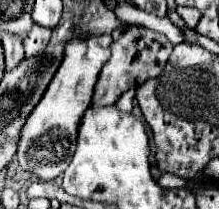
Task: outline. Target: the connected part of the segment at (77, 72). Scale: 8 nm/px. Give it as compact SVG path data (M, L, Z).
M101 34L101 36L89 36L89 38L77 38L75 36L65 44L65 56L63 56L59 70L55 72L51 84L47 86L47 92L43 94L39 104L33 108L33 112L29 114L29 118L27 118L27 122L21 130L17 158L19 158L19 166L23 170L37 174L41 180L53 180L65 170L65 162L67 162L65 158L61 158L61 160L59 158L39 160L39 150L43 150L41 140L53 128L61 128L63 138L77 136L77 130L81 126L81 118L91 104L93 86L97 82L101 66L109 60L111 42L113 42L113 38L109 34Z

